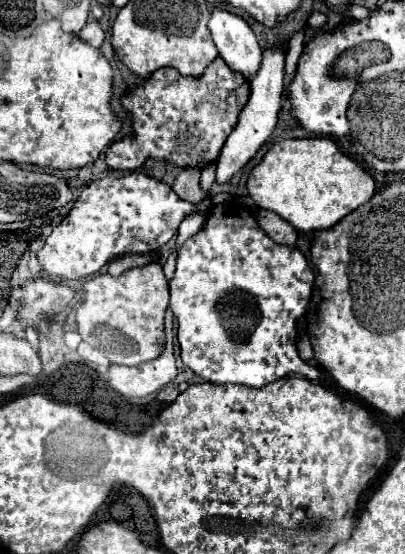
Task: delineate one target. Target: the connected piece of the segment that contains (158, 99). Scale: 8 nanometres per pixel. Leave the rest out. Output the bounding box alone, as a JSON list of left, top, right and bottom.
[106,56,250,170]

